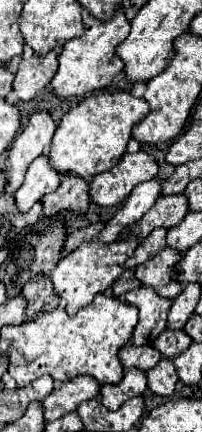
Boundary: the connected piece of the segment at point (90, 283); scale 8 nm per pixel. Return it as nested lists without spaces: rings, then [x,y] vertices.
[[[131,237],[129,241],[115,241],[111,245],[105,245],[101,241],[91,241],[91,243],[79,245],[75,251],[71,251],[67,257],[63,257],[57,263],[57,267],[53,269],[51,279],[53,279],[55,291],[65,301],[67,313],[75,315],[79,309],[89,305],[97,293],[107,291],[123,275],[125,261],[131,257],[131,253],[135,251],[137,245],[139,245],[139,241],[135,237]]]

